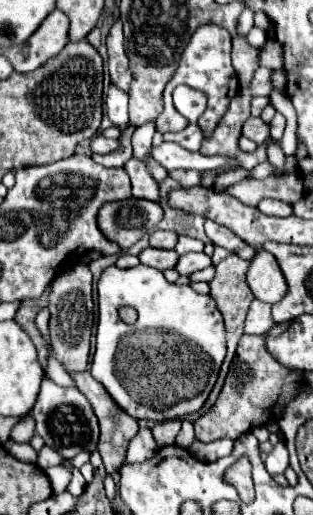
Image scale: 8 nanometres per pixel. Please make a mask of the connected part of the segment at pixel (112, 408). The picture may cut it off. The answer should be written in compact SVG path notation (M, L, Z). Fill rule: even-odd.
M88 370L84 372L78 372L78 374L70 374L70 378L76 382L76 388L90 400L96 416L98 416L98 422L100 422L100 442L98 442L98 452L102 454L102 460L104 460L104 466L106 466L106 472L108 474L114 474L118 472L118 466L122 466L124 462L124 456L126 456L126 448L128 448L128 442L138 434L138 420L132 418L132 416L126 416L124 410L118 410L116 402L110 398L110 394L104 390L104 386L92 378L92 374Z

